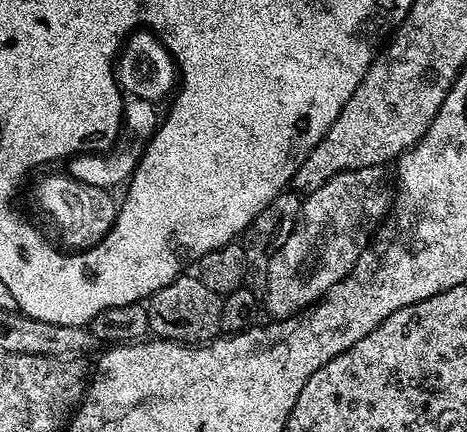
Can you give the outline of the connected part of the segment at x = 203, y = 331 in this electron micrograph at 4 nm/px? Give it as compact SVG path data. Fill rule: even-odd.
M180 274L161 290L157 290L146 301L147 317L151 332L156 337L174 340L180 344L198 346L210 342L220 335L221 312L224 297L209 290L193 274Z

